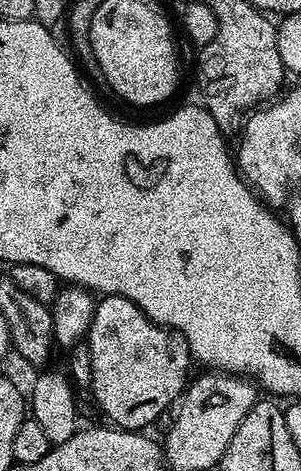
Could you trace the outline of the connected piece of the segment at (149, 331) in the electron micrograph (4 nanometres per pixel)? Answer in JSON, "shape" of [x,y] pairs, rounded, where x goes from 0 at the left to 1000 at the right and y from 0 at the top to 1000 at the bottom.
{"shape":[[[399,624],[339,626],[316,643],[309,679],[289,699],[282,724],[306,756],[306,815],[299,834],[316,834],[316,854],[342,868],[359,898],[379,900],[402,913],[485,915],[498,896],[515,896],[555,868],[585,860],[588,847],[605,839],[625,817],[621,769],[628,745],[621,720],[591,707],[558,707],[545,694],[522,690],[442,637]]]}

